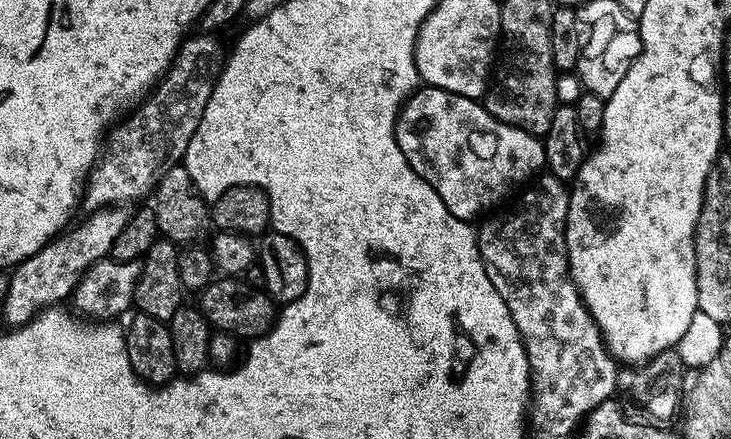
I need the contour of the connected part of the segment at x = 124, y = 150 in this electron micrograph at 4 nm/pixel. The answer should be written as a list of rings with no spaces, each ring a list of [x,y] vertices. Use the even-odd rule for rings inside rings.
[[[191,36],[181,43],[168,71],[156,81],[146,98],[107,133],[102,151],[88,173],[82,193],[83,207],[101,210],[128,206],[124,204],[143,196],[151,197],[164,172],[183,161],[186,146],[190,146],[190,138],[194,138],[194,130],[198,130],[198,122],[202,122],[202,110],[206,110],[206,102],[210,102],[217,67],[215,42],[208,36]]]

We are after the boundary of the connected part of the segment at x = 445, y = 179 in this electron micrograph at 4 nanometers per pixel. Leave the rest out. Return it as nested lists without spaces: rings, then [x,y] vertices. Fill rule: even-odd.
[[[420,86],[413,91],[412,95],[404,101],[404,106],[400,110],[400,117],[396,119],[396,141],[402,150],[402,154],[406,154],[406,162],[410,162],[410,166],[421,178],[426,182],[430,182],[430,186],[434,186],[434,190],[438,194],[438,198],[442,198],[442,202],[446,202],[446,210],[450,210],[450,214],[454,214],[460,220],[469,222],[475,221],[475,216],[479,214],[483,208],[495,209],[499,200],[504,200],[516,187],[527,185],[533,179],[532,172],[539,173],[545,167],[544,162],[544,146],[539,136],[532,136],[526,130],[510,126],[506,122],[502,122],[498,118],[494,118],[486,111],[483,103],[479,99],[471,100],[462,94],[451,93],[450,90],[438,89],[429,86]]]

